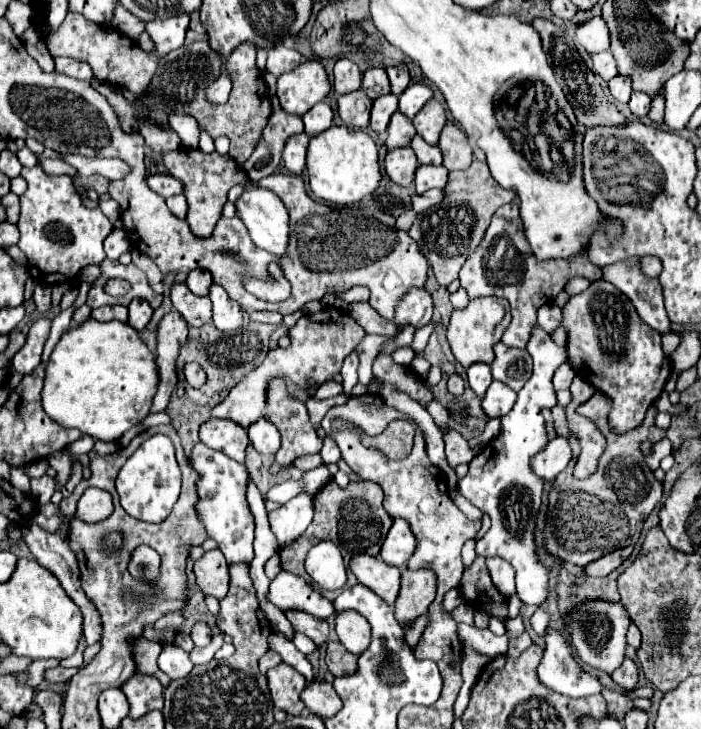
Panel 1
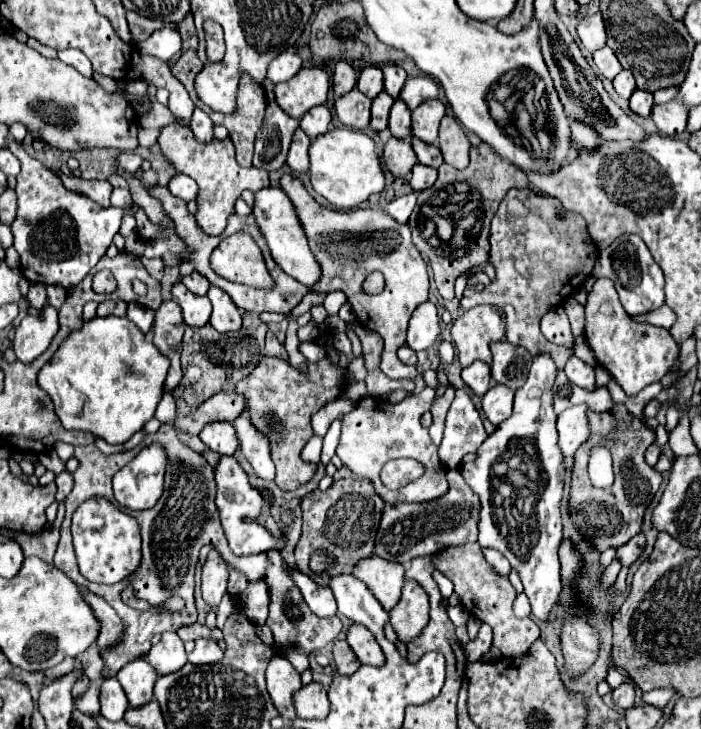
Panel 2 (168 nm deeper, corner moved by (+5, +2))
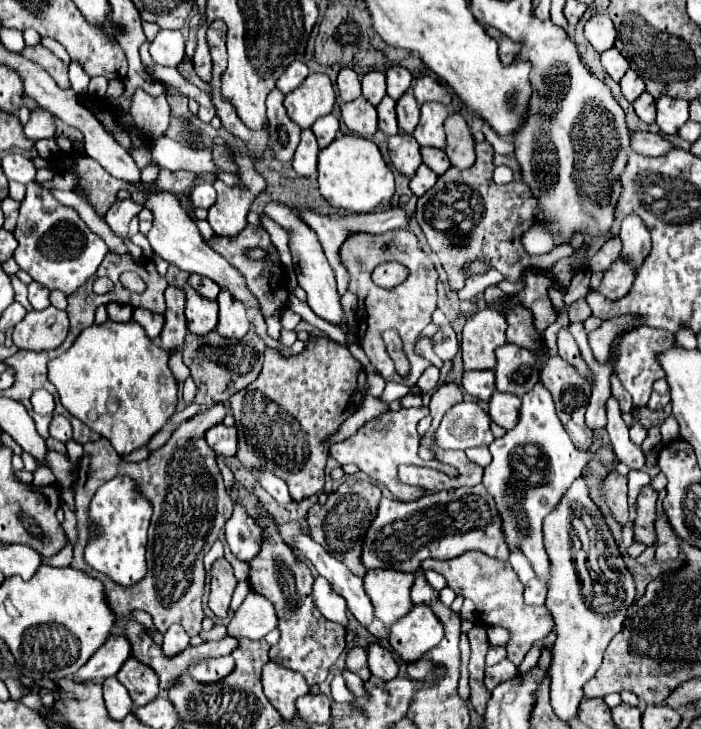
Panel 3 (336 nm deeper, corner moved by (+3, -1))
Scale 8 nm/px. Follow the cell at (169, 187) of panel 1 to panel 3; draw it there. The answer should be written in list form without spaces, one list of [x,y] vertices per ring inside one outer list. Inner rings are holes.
[[[198,184],[190,192],[190,200],[196,208],[210,208],[216,202],[216,190],[212,184]]]

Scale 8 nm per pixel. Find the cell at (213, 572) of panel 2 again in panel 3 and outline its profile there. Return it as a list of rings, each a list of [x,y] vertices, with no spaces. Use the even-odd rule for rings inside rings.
[[[222,558],[212,566],[212,582],[210,582],[210,598],[208,606],[218,618],[226,618],[230,610],[232,592],[238,580],[232,574],[232,566]]]

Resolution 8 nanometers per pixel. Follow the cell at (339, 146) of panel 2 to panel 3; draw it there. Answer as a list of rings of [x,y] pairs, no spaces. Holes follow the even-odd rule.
[[[328,114],[326,118],[320,118],[312,126],[312,130],[318,138],[318,146],[322,148],[320,156],[318,156],[320,194],[334,208],[340,208],[344,212],[372,212],[374,208],[388,204],[390,198],[394,196],[394,174],[386,166],[378,146],[372,140],[354,136],[354,134],[344,134],[340,138],[336,138],[338,128],[340,128],[340,124],[338,124],[336,116],[332,116],[332,114]]]

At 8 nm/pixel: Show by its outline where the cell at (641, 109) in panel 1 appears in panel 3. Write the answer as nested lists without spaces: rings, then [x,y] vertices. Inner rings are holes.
[[[644,92],[636,102],[634,102],[634,110],[638,114],[638,118],[646,124],[652,124],[656,120],[656,100]]]

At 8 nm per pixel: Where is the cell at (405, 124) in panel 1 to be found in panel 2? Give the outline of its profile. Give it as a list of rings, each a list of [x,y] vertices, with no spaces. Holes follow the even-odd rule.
[[[394,101],[392,109],[390,109],[390,121],[388,121],[390,133],[396,139],[410,139],[412,131],[410,131],[410,109],[406,107],[404,101]]]

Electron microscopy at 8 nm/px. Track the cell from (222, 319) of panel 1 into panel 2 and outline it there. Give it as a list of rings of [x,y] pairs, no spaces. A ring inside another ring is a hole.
[[[210,287],[208,289],[208,299],[212,301],[210,325],[220,333],[238,331],[240,325],[242,325],[242,313],[232,303],[230,295],[220,287]]]

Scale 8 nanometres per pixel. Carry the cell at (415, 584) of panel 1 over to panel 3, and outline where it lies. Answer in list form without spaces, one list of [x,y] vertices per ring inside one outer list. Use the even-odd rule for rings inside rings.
[[[414,606],[402,622],[390,628],[390,646],[400,656],[402,662],[410,664],[420,660],[428,650],[432,650],[444,638],[444,628],[440,620],[428,606]]]

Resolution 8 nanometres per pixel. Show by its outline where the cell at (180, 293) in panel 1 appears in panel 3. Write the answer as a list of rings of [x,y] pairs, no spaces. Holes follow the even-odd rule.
[[[188,284],[184,286],[186,292],[186,318],[188,318],[188,330],[192,334],[208,334],[218,324],[218,302],[202,298],[196,290],[192,290]]]

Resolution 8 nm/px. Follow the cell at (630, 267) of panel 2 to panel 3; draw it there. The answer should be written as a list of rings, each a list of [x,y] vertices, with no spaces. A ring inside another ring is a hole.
[[[632,212],[630,216],[626,216],[622,220],[620,238],[624,244],[622,254],[630,254],[630,262],[634,262],[634,268],[638,268],[652,250],[648,226],[642,222],[642,218],[638,214]]]

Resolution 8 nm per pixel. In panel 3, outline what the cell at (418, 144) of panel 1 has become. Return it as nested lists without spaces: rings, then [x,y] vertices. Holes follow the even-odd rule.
[[[422,148],[422,158],[424,158],[424,164],[434,170],[438,176],[442,176],[448,168],[450,168],[450,160],[446,156],[444,150],[438,150],[438,148]]]

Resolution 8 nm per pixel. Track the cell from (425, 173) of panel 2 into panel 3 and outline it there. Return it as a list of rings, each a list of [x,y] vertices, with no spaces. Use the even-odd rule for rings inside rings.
[[[420,166],[418,170],[416,170],[416,176],[410,180],[410,190],[416,194],[416,196],[422,196],[422,194],[426,194],[434,184],[436,184],[436,174],[428,168],[428,166]]]

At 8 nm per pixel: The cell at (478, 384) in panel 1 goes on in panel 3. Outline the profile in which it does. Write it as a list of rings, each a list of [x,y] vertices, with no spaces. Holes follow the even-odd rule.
[[[478,370],[478,372],[464,372],[464,378],[462,378],[462,388],[478,398],[478,400],[484,400],[488,402],[492,392],[496,390],[494,386],[494,372],[492,370]]]

